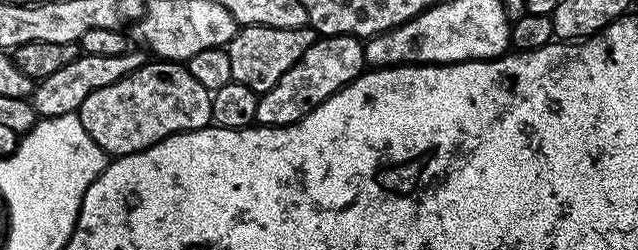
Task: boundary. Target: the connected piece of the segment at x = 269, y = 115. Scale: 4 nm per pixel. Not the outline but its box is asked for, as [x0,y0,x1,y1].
[256,35,367,127]

